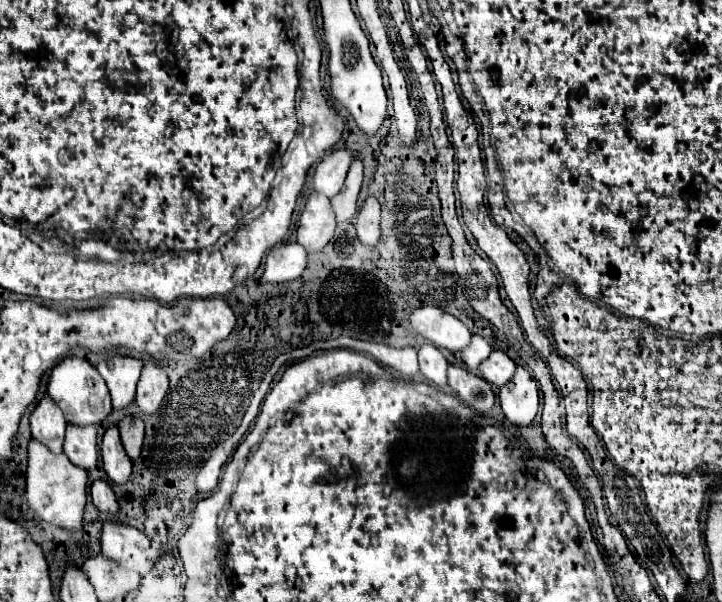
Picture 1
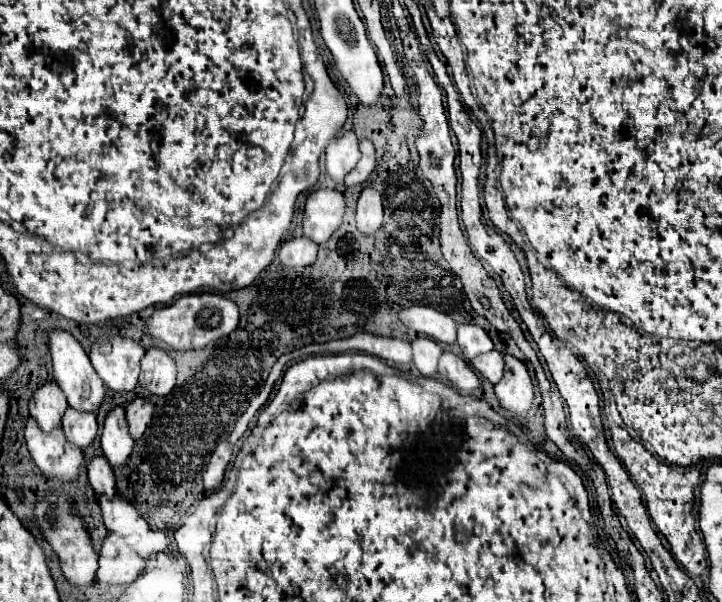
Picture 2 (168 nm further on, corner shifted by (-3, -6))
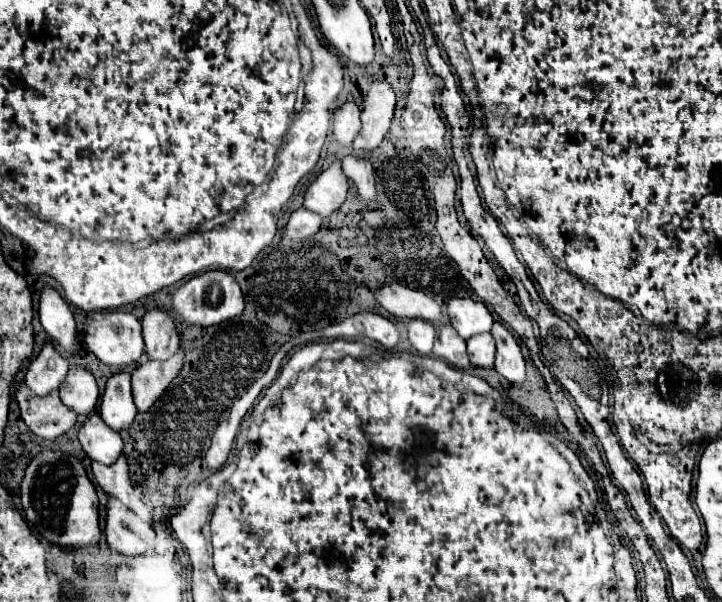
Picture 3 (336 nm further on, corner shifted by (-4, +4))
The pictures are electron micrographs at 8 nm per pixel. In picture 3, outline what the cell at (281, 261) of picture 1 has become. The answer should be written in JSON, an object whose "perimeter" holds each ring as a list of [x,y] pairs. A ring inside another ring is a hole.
{"perimeter":[[[301,206],[291,214],[285,230],[291,238],[307,238],[307,236],[313,236],[321,228],[321,224],[323,224],[321,216]]]}

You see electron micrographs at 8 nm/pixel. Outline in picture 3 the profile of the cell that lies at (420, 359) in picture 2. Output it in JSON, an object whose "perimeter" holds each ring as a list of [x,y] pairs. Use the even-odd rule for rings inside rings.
{"perimeter":[[[411,320],[409,322],[409,342],[413,344],[413,348],[421,356],[431,354],[435,336],[437,336],[437,330],[433,324],[425,324],[425,320]]]}

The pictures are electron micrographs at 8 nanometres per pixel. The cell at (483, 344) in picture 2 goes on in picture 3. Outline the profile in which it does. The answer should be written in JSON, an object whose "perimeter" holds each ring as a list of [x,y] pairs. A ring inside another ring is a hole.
{"perimeter":[[[451,298],[447,302],[447,314],[451,318],[453,328],[465,340],[475,334],[489,332],[493,326],[493,316],[487,306],[471,298]]]}

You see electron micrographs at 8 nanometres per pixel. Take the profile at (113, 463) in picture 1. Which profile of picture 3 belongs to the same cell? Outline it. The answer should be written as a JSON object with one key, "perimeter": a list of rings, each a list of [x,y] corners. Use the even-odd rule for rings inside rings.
{"perimeter":[[[117,372],[107,380],[107,388],[101,402],[101,418],[113,430],[129,428],[137,408],[131,398],[131,376],[129,372]]]}

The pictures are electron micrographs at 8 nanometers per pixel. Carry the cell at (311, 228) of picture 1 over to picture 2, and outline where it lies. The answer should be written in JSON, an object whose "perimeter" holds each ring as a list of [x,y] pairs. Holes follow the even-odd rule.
{"perimeter":[[[336,188],[314,190],[304,208],[304,236],[316,244],[326,242],[342,224],[344,194]]]}

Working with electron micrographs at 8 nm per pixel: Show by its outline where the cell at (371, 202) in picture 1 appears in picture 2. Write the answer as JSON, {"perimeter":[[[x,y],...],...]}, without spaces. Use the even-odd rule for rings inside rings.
{"perimeter":[[[374,188],[362,190],[356,206],[356,224],[358,224],[358,230],[366,236],[372,236],[382,228],[384,208],[382,208],[382,198]]]}

